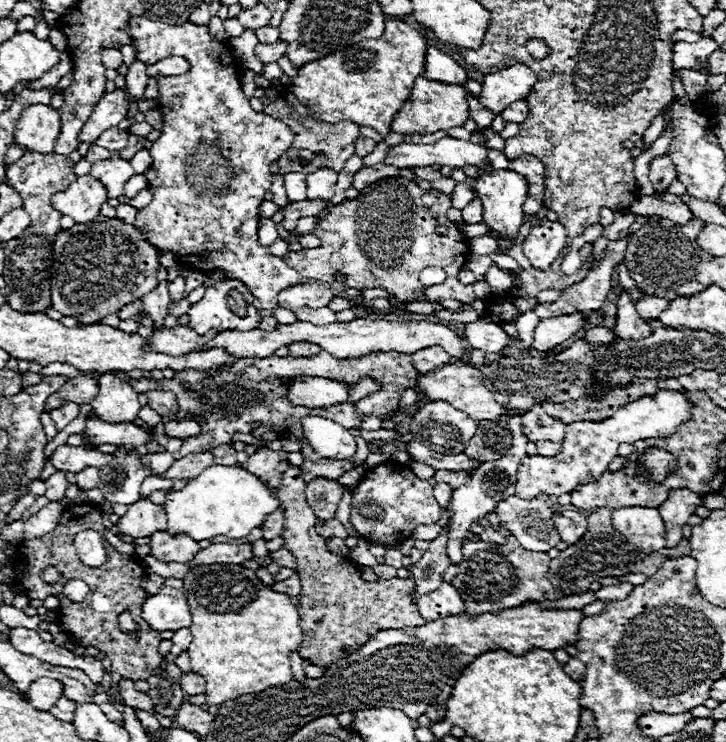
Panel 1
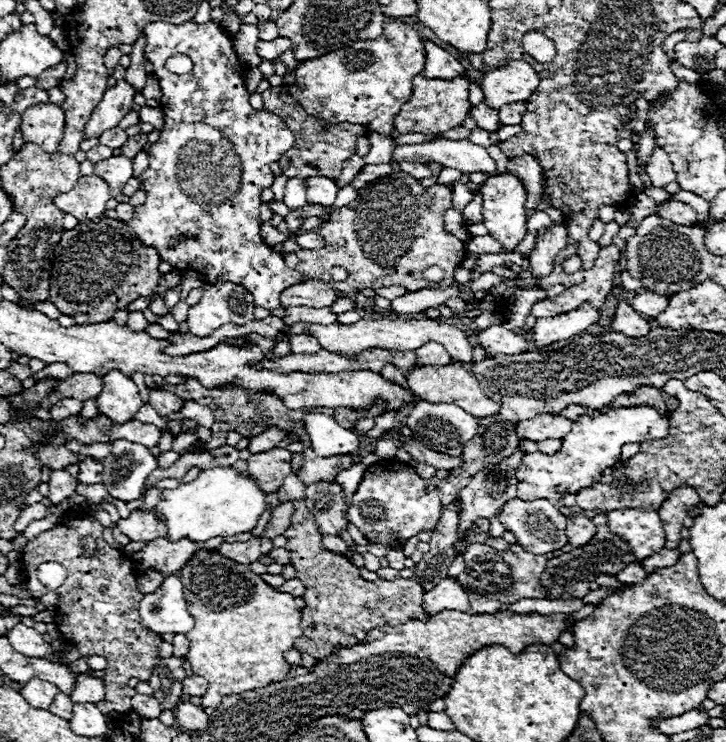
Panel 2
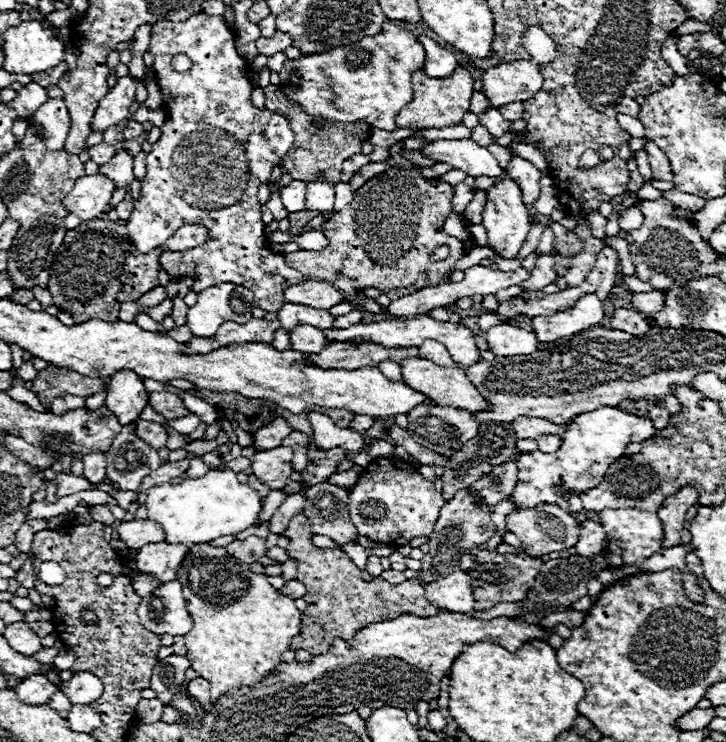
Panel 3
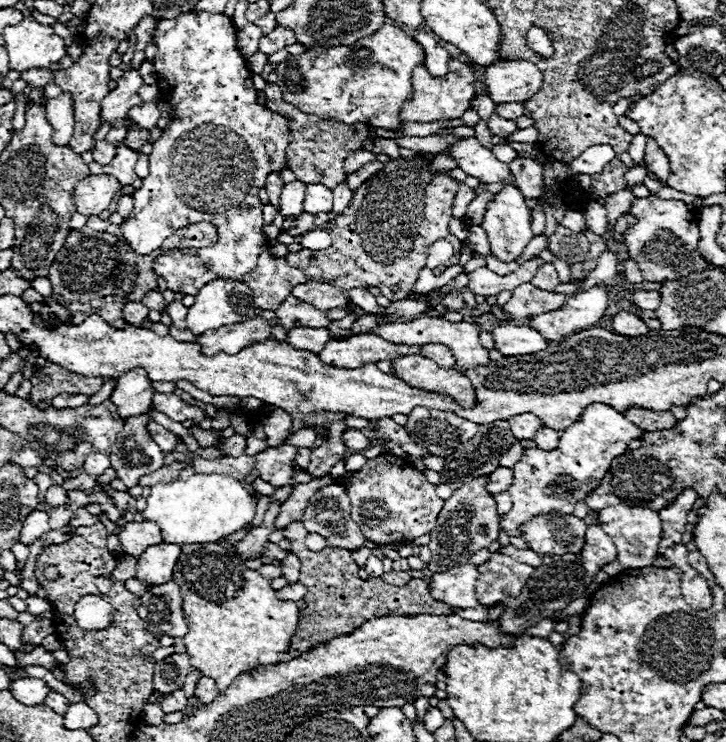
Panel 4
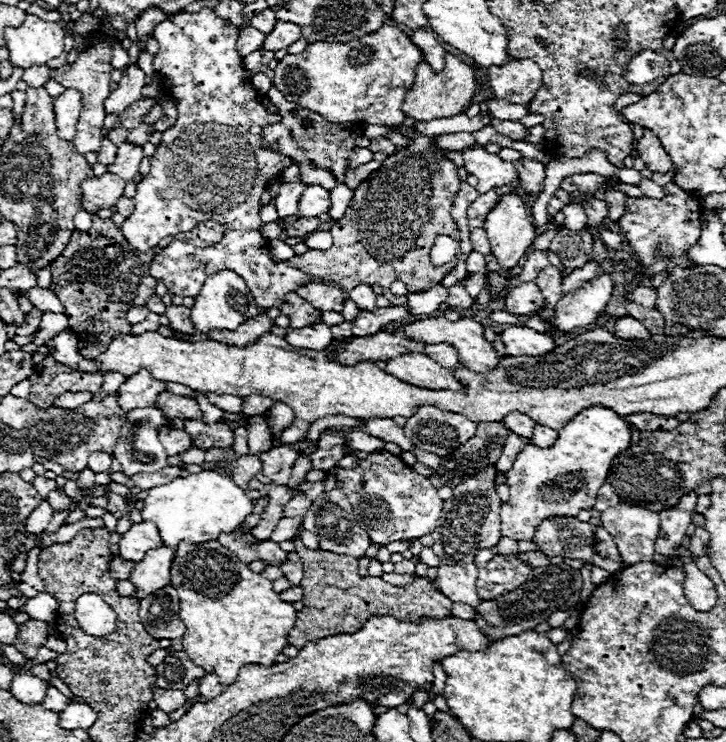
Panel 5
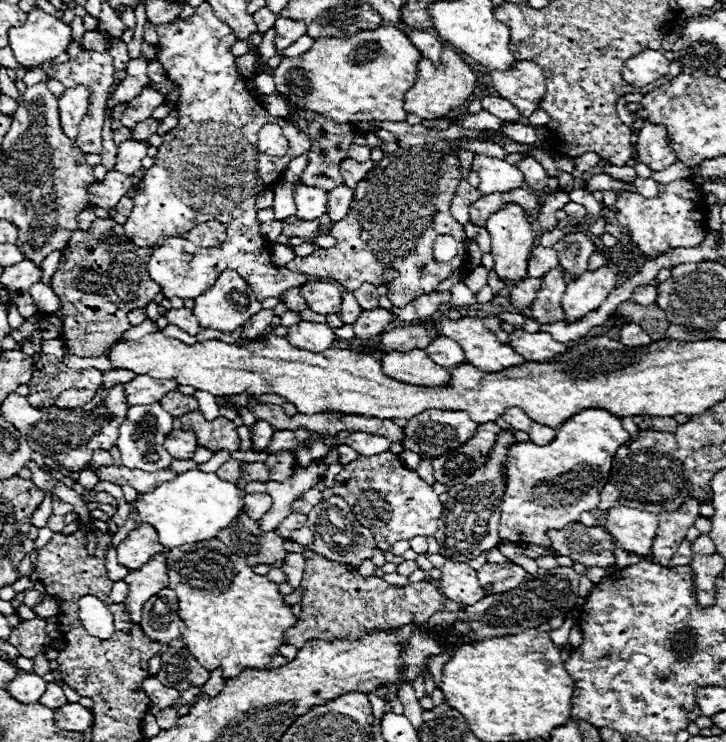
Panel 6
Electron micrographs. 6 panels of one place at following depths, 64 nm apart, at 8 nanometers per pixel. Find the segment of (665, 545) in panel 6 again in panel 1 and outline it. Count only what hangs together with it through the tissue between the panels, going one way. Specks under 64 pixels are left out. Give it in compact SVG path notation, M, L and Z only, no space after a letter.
M678 488L670 492L668 500L658 508L664 516L664 524L668 530L668 548L678 546L678 542L682 540L682 526L698 506L702 506L702 498L696 492L690 492L688 488Z

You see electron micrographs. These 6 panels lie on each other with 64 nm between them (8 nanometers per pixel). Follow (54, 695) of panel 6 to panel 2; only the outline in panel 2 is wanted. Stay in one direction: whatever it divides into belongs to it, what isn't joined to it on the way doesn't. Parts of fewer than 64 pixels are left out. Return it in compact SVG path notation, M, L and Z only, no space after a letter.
M58 692L48 710L56 712L56 716L64 716L64 720L70 720L72 718L72 706L74 706L74 702L70 700L70 696L66 696L64 692Z

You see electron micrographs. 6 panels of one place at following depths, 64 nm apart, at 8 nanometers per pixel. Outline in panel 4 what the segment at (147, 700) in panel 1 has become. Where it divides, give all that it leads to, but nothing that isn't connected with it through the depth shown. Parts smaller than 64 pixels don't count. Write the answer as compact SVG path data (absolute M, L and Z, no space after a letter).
M150 703L146 704L146 708L142 710L142 721L146 722L149 725L158 725L163 722L164 712L159 703Z

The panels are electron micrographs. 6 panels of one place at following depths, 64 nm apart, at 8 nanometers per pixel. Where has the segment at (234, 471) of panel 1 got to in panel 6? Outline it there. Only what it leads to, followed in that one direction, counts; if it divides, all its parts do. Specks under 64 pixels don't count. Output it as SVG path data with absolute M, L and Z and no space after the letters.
M188 470L174 480L160 484L152 492L140 494L140 498L130 502L130 508L138 512L138 524L154 526L162 546L176 548L216 538L216 532L228 528L228 524L244 510L244 496L234 484L220 480L214 472Z

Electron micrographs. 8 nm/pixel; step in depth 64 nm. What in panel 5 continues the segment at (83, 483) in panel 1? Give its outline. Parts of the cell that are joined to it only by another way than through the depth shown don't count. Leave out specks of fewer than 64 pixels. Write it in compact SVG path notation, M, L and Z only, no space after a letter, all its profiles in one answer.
M96 452L88 460L88 468L92 468L96 474L98 472L106 472L110 468L110 464L112 464L112 456L104 454L104 452Z

